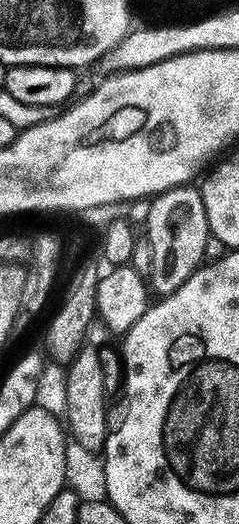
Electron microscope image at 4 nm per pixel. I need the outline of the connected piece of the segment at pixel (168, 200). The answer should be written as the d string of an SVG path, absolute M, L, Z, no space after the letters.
M177 187L155 194L147 205L146 234L153 251L153 266L150 267L146 281L153 294L168 297L178 291L178 287L182 287L182 283L186 283L186 279L190 279L190 275L205 260L204 252L208 249L208 241L210 242L206 207L202 207L200 194L192 187Z

